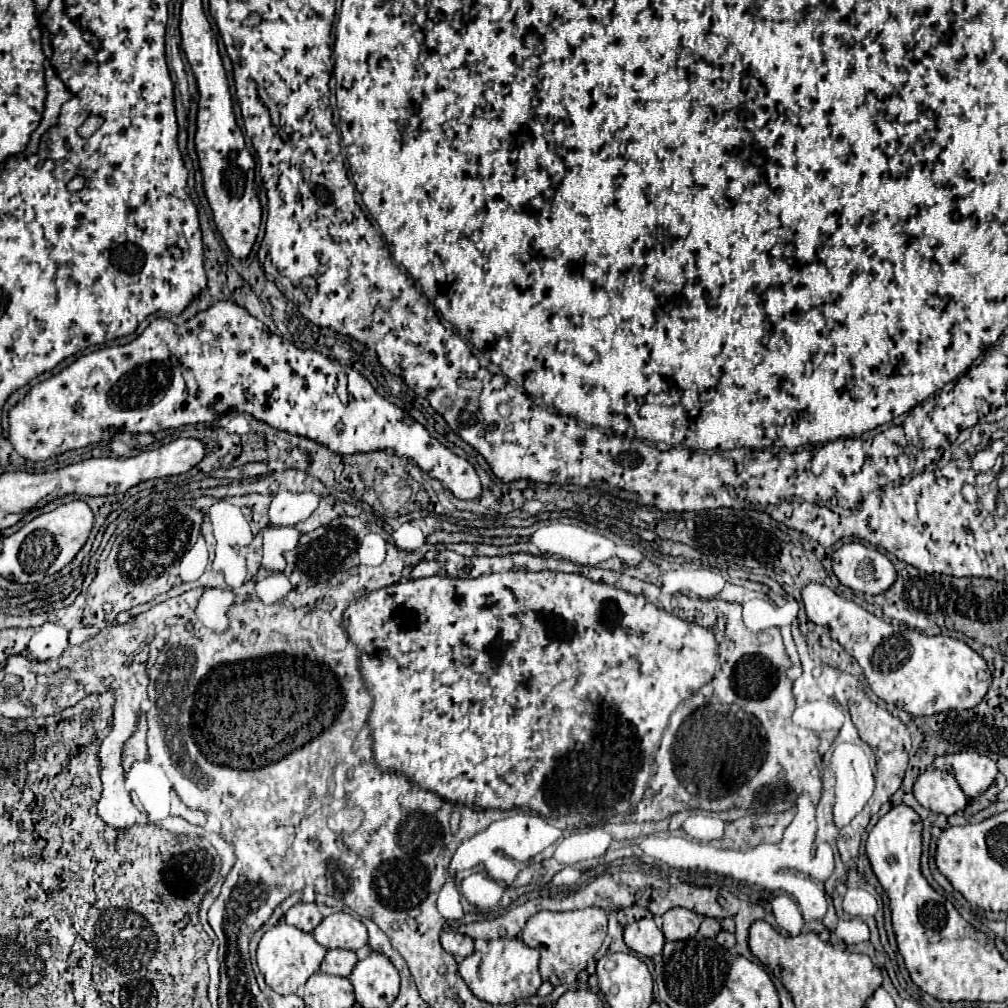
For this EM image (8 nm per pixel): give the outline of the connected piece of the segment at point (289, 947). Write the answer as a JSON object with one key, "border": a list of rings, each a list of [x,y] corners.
{"border":[[[279,922],[275,928],[263,934],[257,948],[257,966],[267,982],[277,994],[295,994],[315,972],[319,972],[319,964],[325,958],[325,948],[321,948],[315,938],[307,932],[301,932],[285,922]]]}

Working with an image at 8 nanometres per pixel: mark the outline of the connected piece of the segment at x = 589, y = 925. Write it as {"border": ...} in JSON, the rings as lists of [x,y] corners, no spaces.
{"border":[[[591,906],[573,912],[537,912],[521,932],[521,940],[539,952],[539,974],[553,986],[575,984],[577,974],[587,968],[587,960],[595,956],[607,934],[605,910]]]}

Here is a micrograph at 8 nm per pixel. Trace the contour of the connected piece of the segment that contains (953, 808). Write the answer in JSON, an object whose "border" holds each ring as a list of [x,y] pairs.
{"border":[[[941,770],[923,772],[913,786],[913,794],[923,808],[945,816],[965,810],[969,804],[969,798],[959,788],[955,776]]]}

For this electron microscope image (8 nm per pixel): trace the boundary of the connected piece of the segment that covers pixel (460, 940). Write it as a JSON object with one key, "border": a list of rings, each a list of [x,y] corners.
{"border":[[[447,928],[447,930],[441,932],[441,946],[447,952],[451,952],[453,956],[461,956],[461,958],[465,958],[465,956],[469,956],[469,954],[475,952],[473,938],[465,936],[465,934],[459,934],[459,932],[451,930],[451,928]]]}

